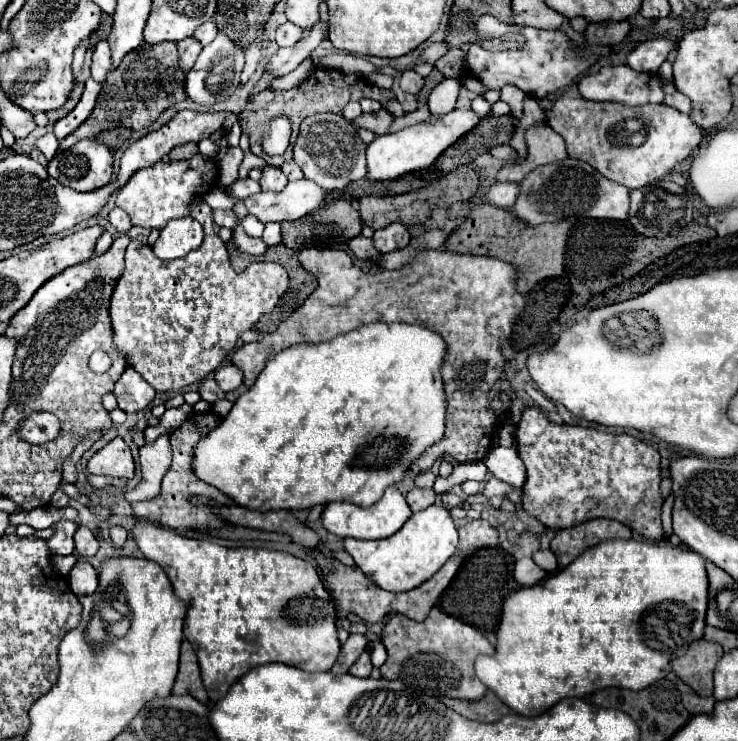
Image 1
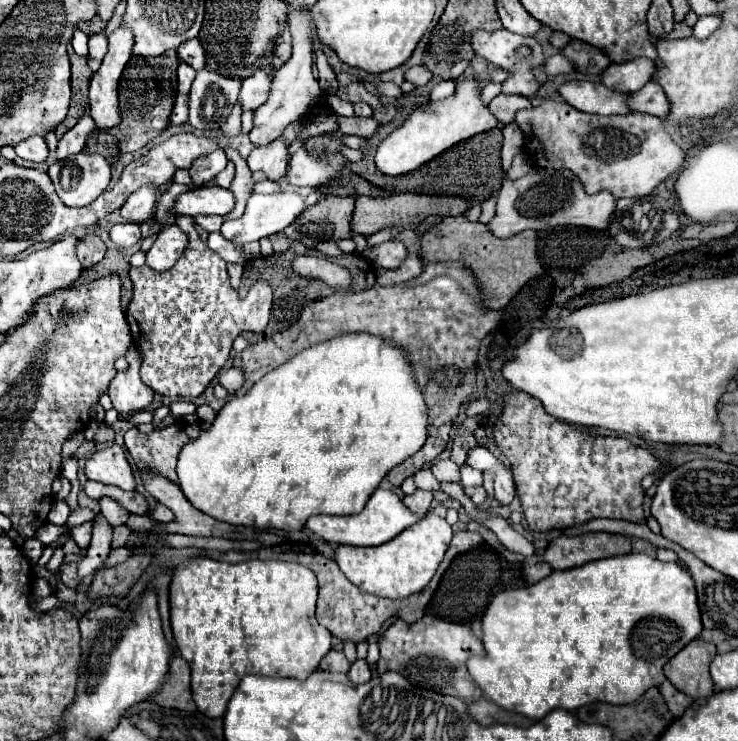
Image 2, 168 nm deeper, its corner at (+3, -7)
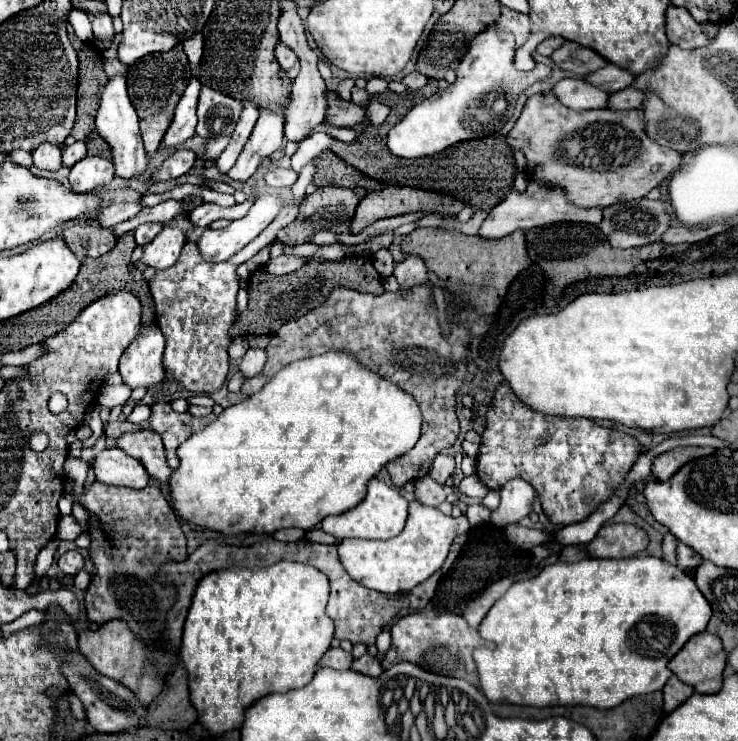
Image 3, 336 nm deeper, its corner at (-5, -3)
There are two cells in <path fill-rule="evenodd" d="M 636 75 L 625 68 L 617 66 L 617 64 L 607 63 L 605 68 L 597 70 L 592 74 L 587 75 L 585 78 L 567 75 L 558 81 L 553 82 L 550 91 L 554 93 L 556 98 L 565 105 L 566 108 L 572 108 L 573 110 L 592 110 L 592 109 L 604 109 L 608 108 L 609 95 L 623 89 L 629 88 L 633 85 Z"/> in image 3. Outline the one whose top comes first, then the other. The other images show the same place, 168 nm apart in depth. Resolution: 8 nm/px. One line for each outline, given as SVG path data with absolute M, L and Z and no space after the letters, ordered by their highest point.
M607 63L605 68L597 70L585 78L594 87L601 88L604 92L615 93L633 85L636 75L617 64Z
M567 75L553 85L555 88L550 91L566 108L578 111L608 108L610 93L594 87L586 78Z

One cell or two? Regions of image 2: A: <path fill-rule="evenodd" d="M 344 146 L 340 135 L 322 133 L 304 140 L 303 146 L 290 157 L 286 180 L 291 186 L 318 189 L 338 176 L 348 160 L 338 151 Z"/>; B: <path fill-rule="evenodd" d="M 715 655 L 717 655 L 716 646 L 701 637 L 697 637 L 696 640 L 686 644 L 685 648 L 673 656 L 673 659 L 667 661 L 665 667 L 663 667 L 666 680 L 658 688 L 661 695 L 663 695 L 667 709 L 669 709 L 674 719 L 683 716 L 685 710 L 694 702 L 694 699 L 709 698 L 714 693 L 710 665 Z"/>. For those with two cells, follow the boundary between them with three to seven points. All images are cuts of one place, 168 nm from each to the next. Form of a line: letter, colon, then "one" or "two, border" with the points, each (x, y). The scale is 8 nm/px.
A: one
B: two, border (666, 680), (676, 689), (686, 693), (693, 699)

